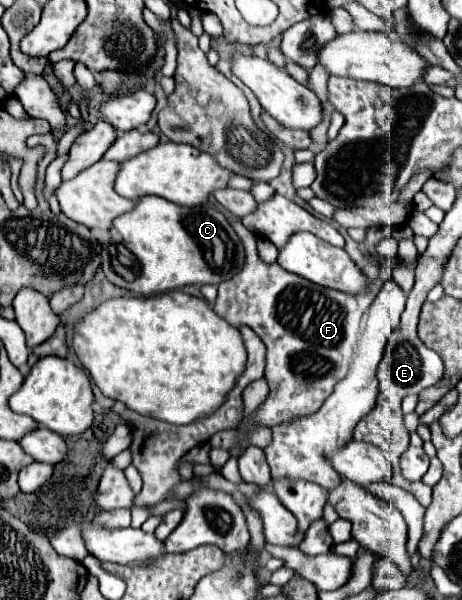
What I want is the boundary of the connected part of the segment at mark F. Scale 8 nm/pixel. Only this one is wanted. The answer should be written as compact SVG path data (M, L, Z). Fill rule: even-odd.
M229 218L233 230L243 242L245 248L245 264L239 274L235 274L231 280L225 280L219 284L219 296L215 302L215 312L225 318L233 326L249 326L267 346L267 366L265 366L265 378L269 384L269 398L261 408L253 414L253 422L263 426L277 426L283 422L289 422L297 416L307 416L317 412L325 398L333 392L335 384L347 376L353 346L359 336L361 328L361 316L371 306L373 300L369 300L369 288L361 294L345 294L331 288L323 288L319 284L311 284L309 280L285 272L279 264L267 266L257 256L257 236L249 232L239 218Z

